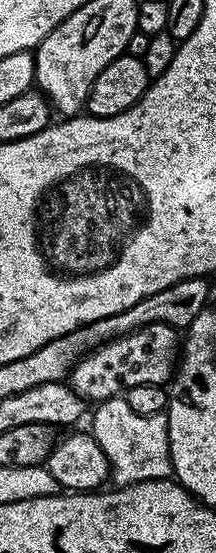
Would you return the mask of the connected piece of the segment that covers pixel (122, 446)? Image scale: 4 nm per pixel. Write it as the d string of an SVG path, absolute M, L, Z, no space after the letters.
M125 397L101 401L95 408L91 435L108 456L111 479L117 487L142 481L167 480L173 477L168 422L165 413L140 415L128 406Z

